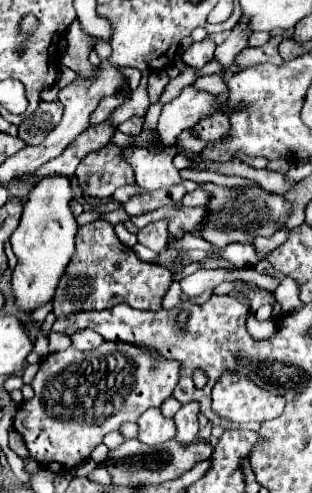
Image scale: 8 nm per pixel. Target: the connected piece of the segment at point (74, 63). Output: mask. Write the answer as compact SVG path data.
M78 20L72 22L72 26L68 28L68 50L62 56L62 64L72 68L74 72L78 72L84 78L94 78L96 67L90 64L88 54L90 54L90 40L86 38L86 34L82 32Z

